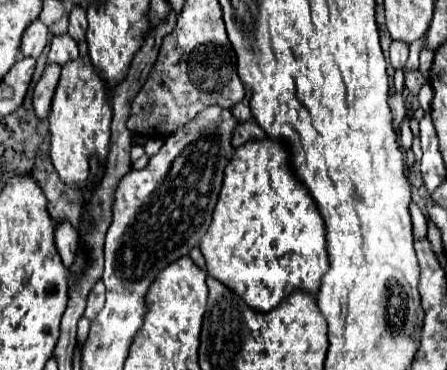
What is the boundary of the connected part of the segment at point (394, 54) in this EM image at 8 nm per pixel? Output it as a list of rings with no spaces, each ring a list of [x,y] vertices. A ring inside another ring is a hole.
[[[393,40],[393,42],[391,42],[391,48],[389,48],[391,66],[393,66],[393,68],[403,68],[403,64],[407,62],[407,56],[409,56],[409,46],[407,46],[405,42]]]

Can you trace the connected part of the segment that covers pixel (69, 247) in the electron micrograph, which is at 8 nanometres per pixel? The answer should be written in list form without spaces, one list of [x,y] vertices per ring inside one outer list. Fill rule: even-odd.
[[[71,222],[57,224],[55,244],[57,244],[57,250],[59,250],[63,264],[69,268],[77,256],[77,228],[71,226]]]

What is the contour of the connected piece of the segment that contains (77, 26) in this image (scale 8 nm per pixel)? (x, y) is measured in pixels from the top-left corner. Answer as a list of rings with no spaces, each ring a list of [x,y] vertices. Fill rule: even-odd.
[[[73,6],[71,14],[69,14],[69,34],[81,42],[85,40],[85,32],[87,32],[87,18],[85,18],[85,8],[83,6]]]

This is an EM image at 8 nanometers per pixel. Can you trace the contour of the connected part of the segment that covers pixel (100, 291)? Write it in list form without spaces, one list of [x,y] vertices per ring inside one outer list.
[[[99,280],[99,282],[93,286],[93,290],[89,292],[87,308],[85,308],[85,318],[87,318],[87,320],[93,320],[93,318],[101,312],[103,304],[105,304],[105,286],[103,286],[103,282]]]

